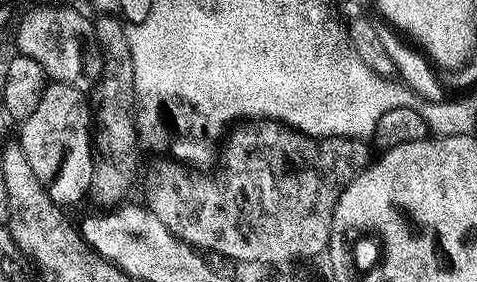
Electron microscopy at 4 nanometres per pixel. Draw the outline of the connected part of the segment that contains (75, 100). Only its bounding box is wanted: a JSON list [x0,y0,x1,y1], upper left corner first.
[17,82,94,208]

